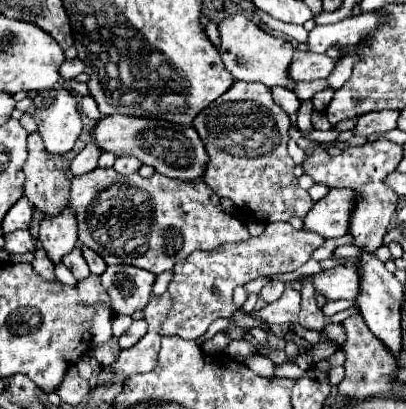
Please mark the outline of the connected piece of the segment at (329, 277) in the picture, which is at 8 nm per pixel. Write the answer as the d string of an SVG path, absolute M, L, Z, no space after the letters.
M344 265L344 267L334 267L310 277L300 277L310 279L314 285L316 295L326 297L328 301L338 301L338 299L356 299L356 283L360 283L360 275L356 275L356 267Z

